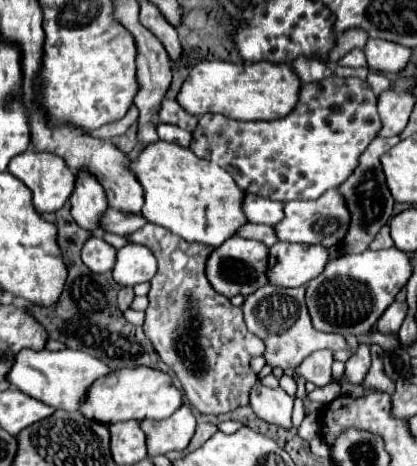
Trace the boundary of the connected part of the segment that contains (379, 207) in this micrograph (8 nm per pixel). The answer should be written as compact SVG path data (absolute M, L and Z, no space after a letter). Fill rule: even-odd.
M399 136L393 138L375 138L369 148L359 156L359 166L353 170L353 174L345 180L345 184L341 184L341 188L337 188L341 192L341 196L345 198L345 204L349 208L351 214L351 222L349 222L349 232L345 234L345 240L341 244L341 252L343 254L359 254L363 250L369 248L369 244L373 242L375 234L389 222L391 214L393 214L393 206L395 200L385 184L385 176L381 172L381 156L399 142Z

